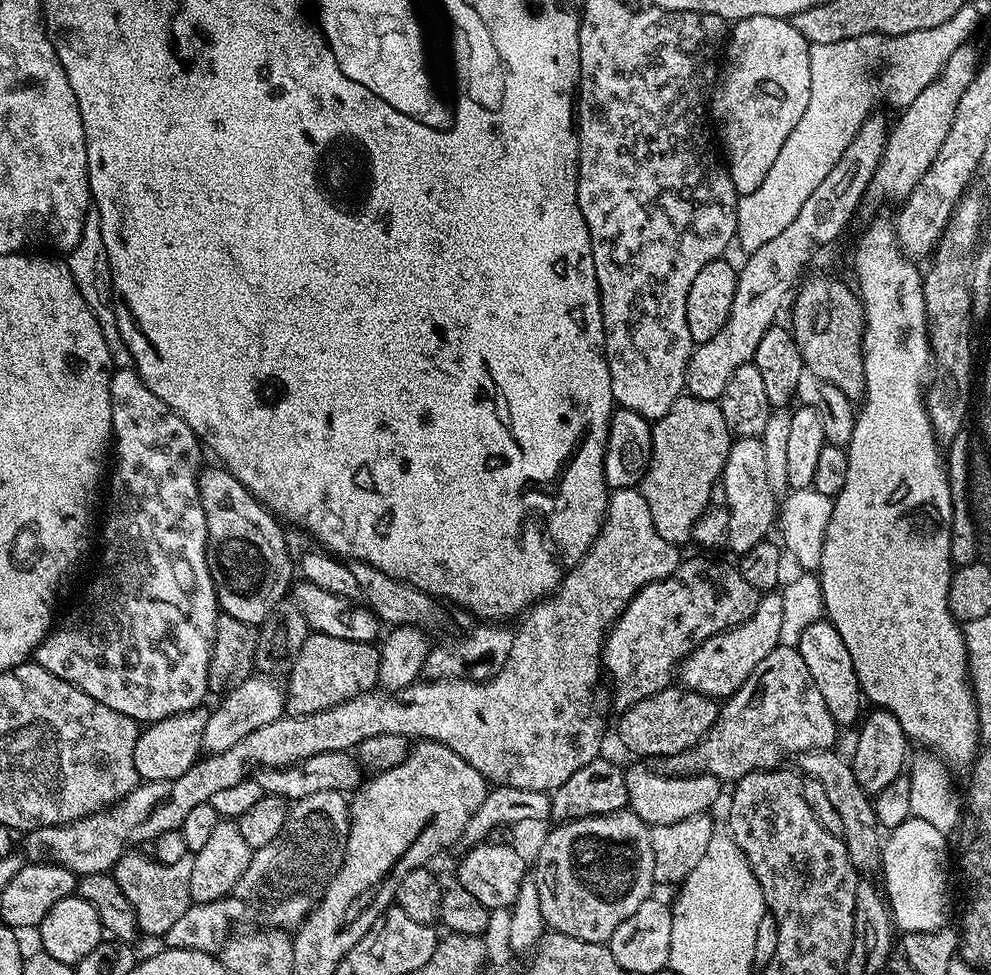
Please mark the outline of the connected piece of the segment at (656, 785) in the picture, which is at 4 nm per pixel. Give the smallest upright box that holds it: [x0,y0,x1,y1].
[626,768,722,828]

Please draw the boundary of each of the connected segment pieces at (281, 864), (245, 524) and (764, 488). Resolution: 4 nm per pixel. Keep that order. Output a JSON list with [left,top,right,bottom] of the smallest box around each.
[[246,793,350,930],[198,466,294,626],[722,436,778,554]]

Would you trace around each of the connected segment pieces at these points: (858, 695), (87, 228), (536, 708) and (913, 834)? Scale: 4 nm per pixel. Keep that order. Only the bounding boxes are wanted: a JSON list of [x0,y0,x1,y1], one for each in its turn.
[[799,618,862,726],[66,210,133,369],[23,487,682,877],[882,816,949,933]]

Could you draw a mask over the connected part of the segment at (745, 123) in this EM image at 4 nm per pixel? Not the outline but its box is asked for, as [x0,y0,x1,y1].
[710,16,810,197]

